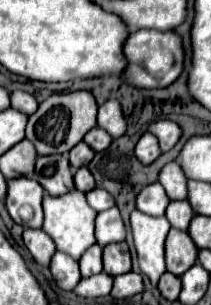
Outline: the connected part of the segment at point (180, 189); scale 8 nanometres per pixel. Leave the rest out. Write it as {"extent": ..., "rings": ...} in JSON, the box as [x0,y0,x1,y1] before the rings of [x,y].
{"extent":[158,162,188,198],"rings":[[[170,162],[162,168],[160,176],[158,176],[158,182],[164,184],[164,188],[168,190],[170,198],[188,198],[188,178],[186,174],[180,170],[180,164],[178,162]]]}

